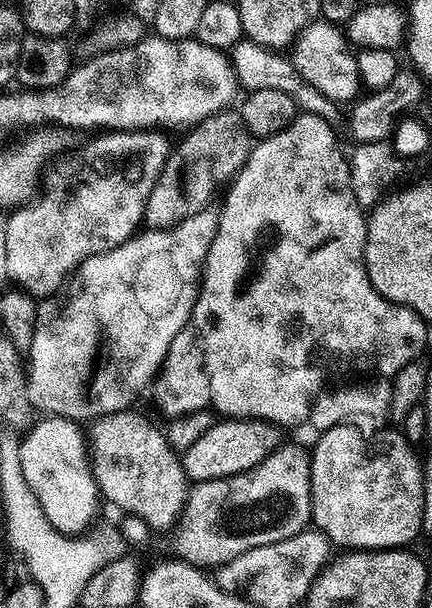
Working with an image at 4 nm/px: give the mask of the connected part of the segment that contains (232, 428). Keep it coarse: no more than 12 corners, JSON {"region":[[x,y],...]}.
{"region":[[262,419],[212,422],[181,453],[188,480],[250,471],[280,444]]}

